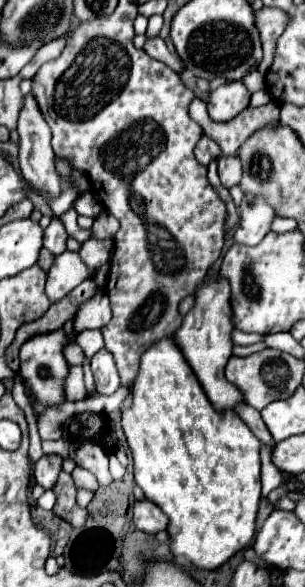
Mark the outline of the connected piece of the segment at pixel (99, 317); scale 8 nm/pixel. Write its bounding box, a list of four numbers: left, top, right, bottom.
[74,288,112,330]

